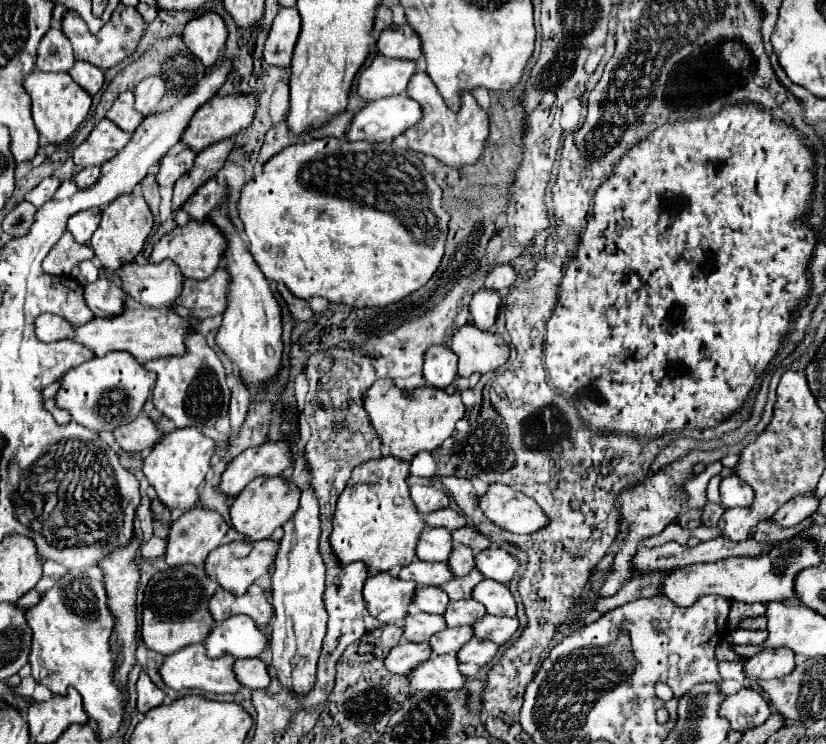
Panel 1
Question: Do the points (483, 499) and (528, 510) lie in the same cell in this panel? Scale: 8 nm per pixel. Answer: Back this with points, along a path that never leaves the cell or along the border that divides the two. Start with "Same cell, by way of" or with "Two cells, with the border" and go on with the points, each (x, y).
Same cell, by way of (507, 513)

